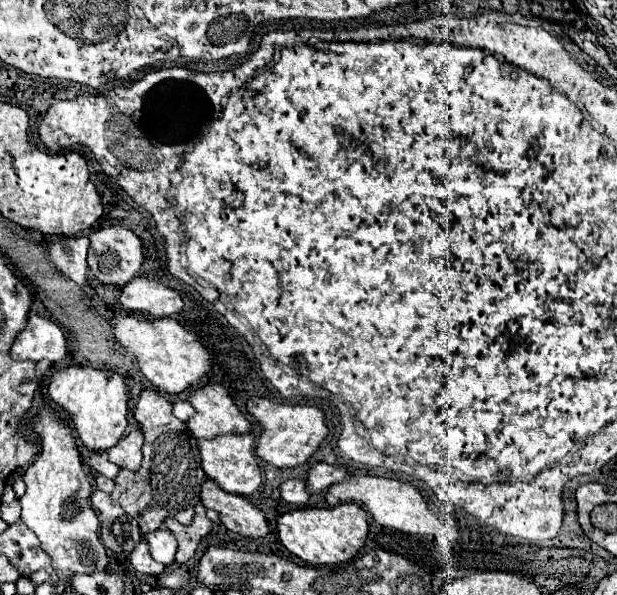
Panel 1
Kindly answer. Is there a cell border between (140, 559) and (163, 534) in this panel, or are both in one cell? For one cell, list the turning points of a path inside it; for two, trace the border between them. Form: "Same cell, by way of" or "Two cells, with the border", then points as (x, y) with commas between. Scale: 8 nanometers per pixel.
Two cells, with the border (143, 539), (147, 542), (151, 557), (155, 561), (162, 563), (167, 568)

